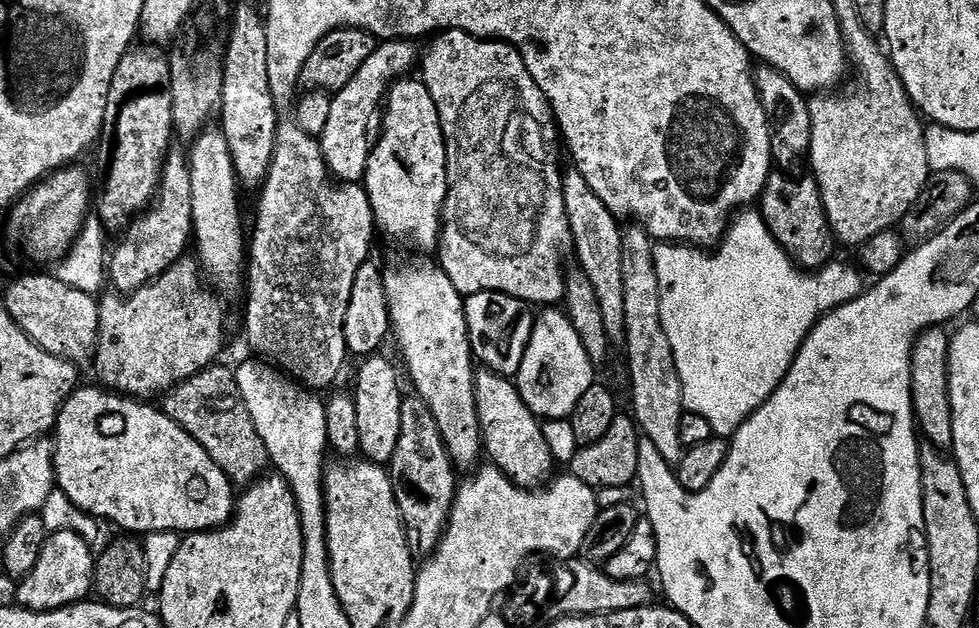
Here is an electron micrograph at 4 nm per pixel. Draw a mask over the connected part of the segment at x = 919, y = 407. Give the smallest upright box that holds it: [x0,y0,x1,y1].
[912,326,954,450]

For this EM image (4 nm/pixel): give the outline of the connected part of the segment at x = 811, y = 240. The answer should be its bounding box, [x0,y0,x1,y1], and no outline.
[758,170,833,270]

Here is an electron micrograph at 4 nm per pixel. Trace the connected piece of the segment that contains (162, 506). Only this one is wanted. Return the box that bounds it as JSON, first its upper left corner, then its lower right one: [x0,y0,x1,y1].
[52,387,234,534]

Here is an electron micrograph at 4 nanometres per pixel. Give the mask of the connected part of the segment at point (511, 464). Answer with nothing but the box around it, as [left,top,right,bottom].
[474,370,552,488]

